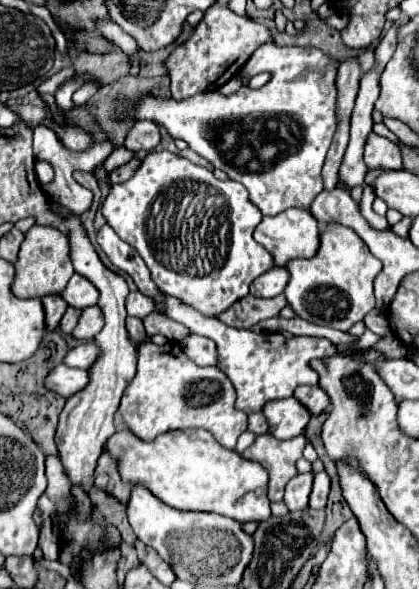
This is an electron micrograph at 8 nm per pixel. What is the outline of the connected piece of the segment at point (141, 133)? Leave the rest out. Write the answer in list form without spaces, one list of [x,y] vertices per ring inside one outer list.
[[[136,121],[124,139],[124,147],[134,153],[138,153],[138,151],[150,153],[158,143],[160,143],[158,125],[148,123],[148,121]]]

